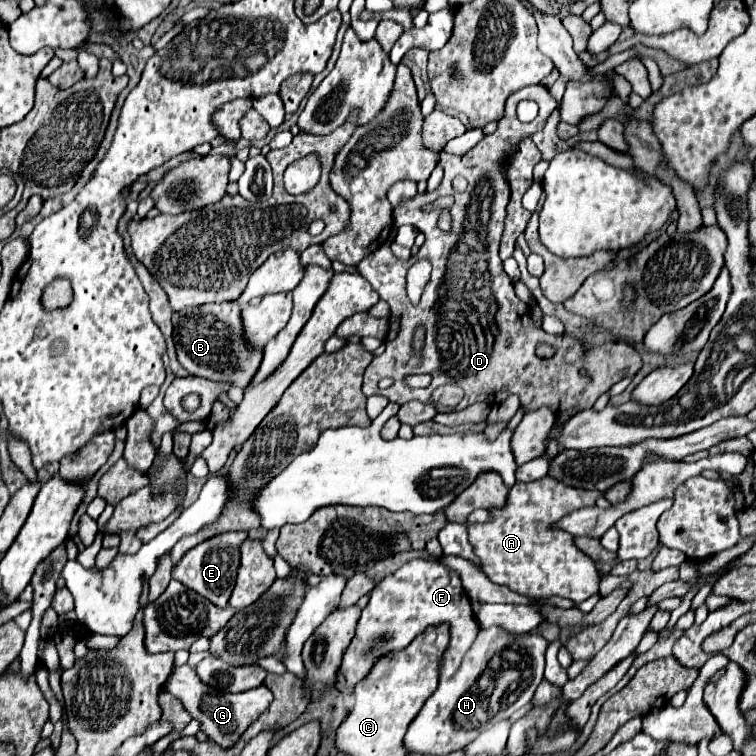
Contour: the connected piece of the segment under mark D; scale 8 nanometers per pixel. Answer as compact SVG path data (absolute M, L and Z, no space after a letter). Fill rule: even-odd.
M544 85L524 87L524 89L516 91L512 97L508 97L506 113L500 119L498 129L492 135L484 137L474 149L470 149L464 155L446 155L444 151L438 153L438 165L444 169L444 179L442 179L442 183L436 191L416 195L408 203L402 203L400 207L394 209L394 223L396 225L414 225L418 231L422 231L426 235L426 241L420 247L418 255L410 257L408 261L398 261L388 247L380 247L374 253L366 255L358 263L358 273L378 291L380 299L384 299L390 305L390 331L386 335L386 351L380 357L374 357L372 363L368 365L366 373L364 373L362 391L364 391L366 397L384 395L388 401L398 403L398 405L404 405L406 401L416 399L416 401L432 403L438 411L444 411L444 407L434 403L430 399L430 395L436 387L446 385L446 383L454 383L454 385L462 387L466 393L464 393L464 399L456 407L446 407L446 413L466 409L468 405L474 405L476 401L492 403L496 399L496 393L498 393L498 403L502 403L510 395L518 395L520 397L520 407L524 409L524 413L536 411L540 407L550 407L554 413L562 413L562 411L568 411L568 409L574 409L574 407L590 409L594 405L594 401L600 395L604 395L616 381L620 381L624 377L634 377L636 371L642 367L640 355L630 343L608 341L604 345L584 349L584 345L580 341L572 339L572 337L548 335L544 329L536 327L534 321L530 319L530 309L516 297L514 285L502 269L502 259L498 255L498 247L500 247L500 237L502 237L502 231L504 231L506 205L508 205L508 199L510 199L510 189L508 189L506 177L502 175L502 163L520 139L524 139L524 137L528 137L528 135L532 135L532 133L536 133L538 129L544 127L548 115L556 107L558 107L558 103L552 99L552 95L548 93L548 89ZM520 99L532 99L532 101L538 103L540 111L538 111L538 117L534 121L522 123L516 117L516 105L518 105ZM456 175L464 175L468 179L468 189L464 193L454 193L454 189L452 189L452 179ZM440 195L454 195L456 197L454 207L448 209L448 213L452 215L452 229L450 231L440 231L440 227L438 227L438 219L440 219L440 213L442 213L440 209L438 211L426 211L424 209L428 203L432 203ZM386 253L392 255L392 257L384 259ZM420 259L428 259L432 263L432 275L430 275L430 281L424 287L420 303L412 305L408 301L408 295L406 295L406 273ZM418 323L422 323L426 327L426 345L424 345L424 351L420 355L412 355L410 353L410 341L412 341L414 327ZM538 345L552 345L556 349L554 357L540 359L536 355ZM408 373L430 373L432 375L430 387L412 389L412 387L404 385L402 377L408 375ZM384 377L394 379L394 383L388 389L378 387L380 379L384 379Z

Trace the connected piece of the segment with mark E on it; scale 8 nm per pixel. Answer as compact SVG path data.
M236 531L236 533L216 535L200 545L196 545L180 559L180 563L172 571L172 577L178 579L180 583L184 583L186 587L190 587L192 591L196 591L198 595L206 597L214 605L226 607L230 593L234 589L234 583L236 583L236 571L240 565L240 541L242 539L246 539L246 533Z

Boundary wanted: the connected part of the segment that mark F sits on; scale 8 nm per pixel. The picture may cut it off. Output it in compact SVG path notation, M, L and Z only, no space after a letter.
M412 559L396 573L386 575L376 591L370 593L368 605L362 609L362 617L356 625L356 635L348 645L340 671L344 673L350 685L364 679L380 655L386 655L394 649L404 649L416 635L420 635L428 625L448 623L450 626L450 643L445 650L440 668L440 680L452 677L468 647L474 643L480 625L472 613L472 603L462 589L460 577L456 571L448 571L438 561Z

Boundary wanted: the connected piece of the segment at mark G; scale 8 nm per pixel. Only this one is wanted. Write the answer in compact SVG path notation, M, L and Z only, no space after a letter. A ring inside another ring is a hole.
M188 665L182 667L174 667L172 675L168 677L170 681L170 693L174 697L178 697L182 701L182 705L186 707L186 711L198 719L202 723L204 733L212 739L218 741L220 747L232 747L232 743L238 741L238 737L246 731L246 727L256 721L272 703L272 693L266 685L254 687L252 691L244 691L244 693L224 693L224 691L216 691L208 685L204 685L196 671Z

